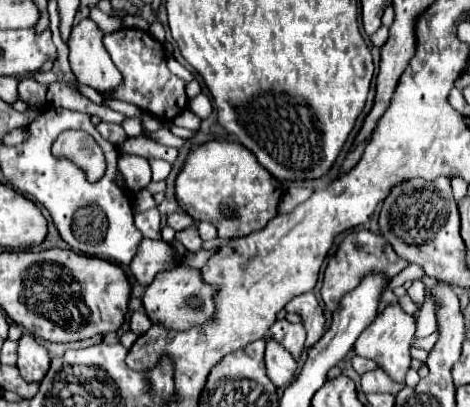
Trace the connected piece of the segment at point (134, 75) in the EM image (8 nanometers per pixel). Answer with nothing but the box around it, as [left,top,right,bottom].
[103,28,188,120]

